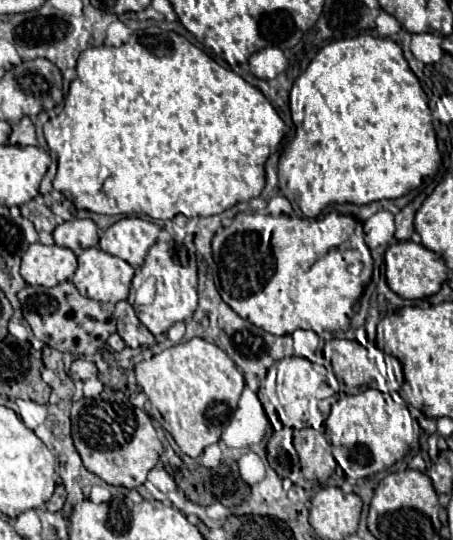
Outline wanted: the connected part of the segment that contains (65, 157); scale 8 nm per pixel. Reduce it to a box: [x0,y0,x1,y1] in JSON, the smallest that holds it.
[43,26,286,220]

